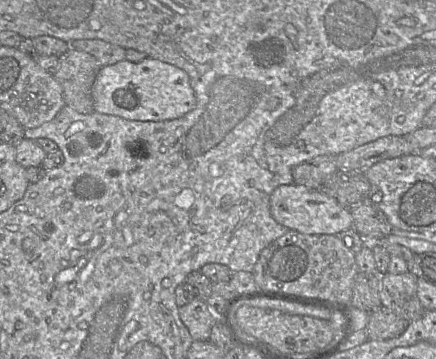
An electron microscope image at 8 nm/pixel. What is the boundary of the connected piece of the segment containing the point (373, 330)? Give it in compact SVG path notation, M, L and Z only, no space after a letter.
M381 305L369 313L365 330L368 340L386 340L401 335L408 324L407 320Z

